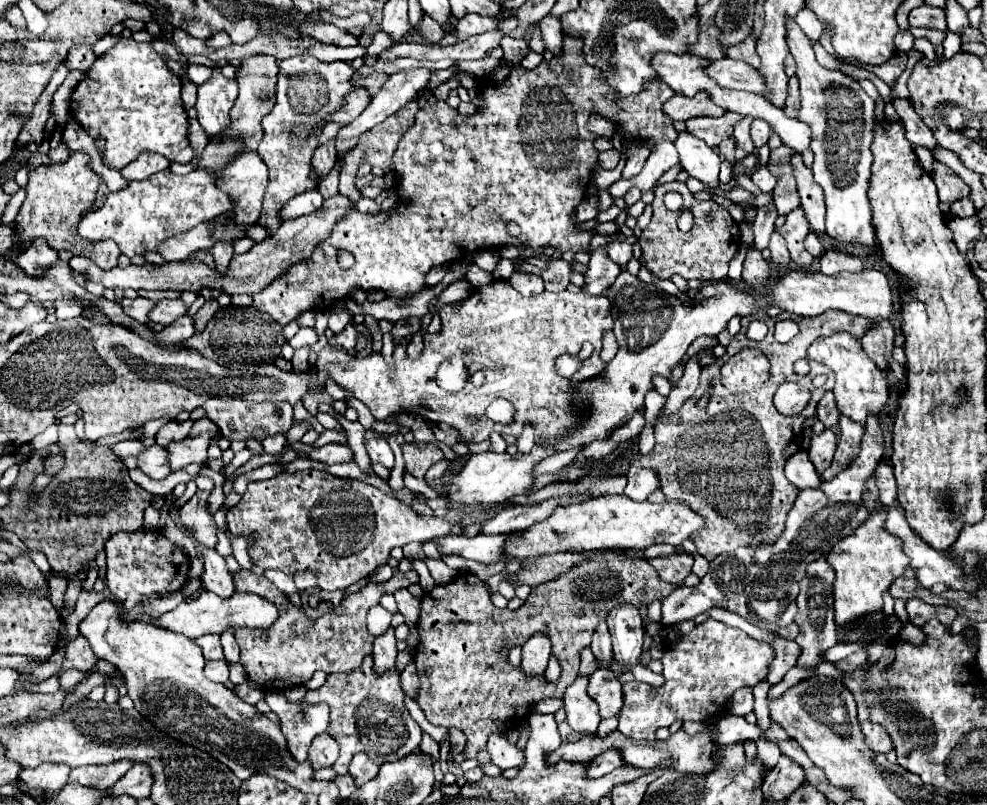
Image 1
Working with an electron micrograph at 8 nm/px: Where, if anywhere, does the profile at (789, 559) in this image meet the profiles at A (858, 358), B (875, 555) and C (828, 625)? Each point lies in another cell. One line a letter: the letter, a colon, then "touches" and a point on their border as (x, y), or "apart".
A: touches (869, 416)
B: touches (848, 535)
C: touches (801, 580)

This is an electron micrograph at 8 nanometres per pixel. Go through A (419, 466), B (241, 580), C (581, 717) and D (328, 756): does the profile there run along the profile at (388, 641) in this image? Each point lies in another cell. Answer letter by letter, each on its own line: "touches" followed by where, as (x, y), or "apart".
A: apart
B: touches (372, 645)
C: apart
D: apart

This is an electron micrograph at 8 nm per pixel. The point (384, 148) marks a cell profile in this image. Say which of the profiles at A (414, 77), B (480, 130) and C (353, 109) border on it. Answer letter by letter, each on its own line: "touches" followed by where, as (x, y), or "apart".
A: touches (388, 117)
B: touches (401, 138)
C: apart

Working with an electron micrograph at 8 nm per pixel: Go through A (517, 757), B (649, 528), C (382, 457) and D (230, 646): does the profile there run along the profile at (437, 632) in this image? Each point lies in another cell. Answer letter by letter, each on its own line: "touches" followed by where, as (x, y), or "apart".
A: touches (490, 735)
B: touches (610, 549)
C: apart
D: apart

